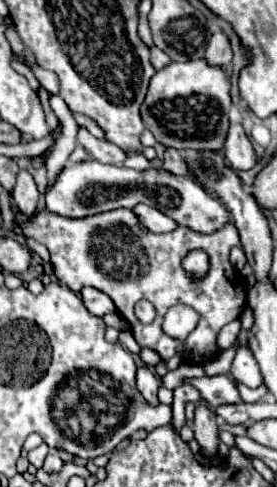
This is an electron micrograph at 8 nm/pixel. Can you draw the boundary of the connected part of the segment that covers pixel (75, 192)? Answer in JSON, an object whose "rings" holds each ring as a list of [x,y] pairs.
{"rings":[[[92,156],[81,163],[63,167],[55,183],[45,191],[45,205],[49,211],[63,217],[87,217],[119,207],[133,209],[139,203],[153,205],[167,217],[175,219],[179,225],[191,227],[199,233],[213,233],[229,221],[229,213],[223,203],[209,197],[199,183],[187,177],[173,175],[165,169],[135,171],[123,165],[103,165]]]}

